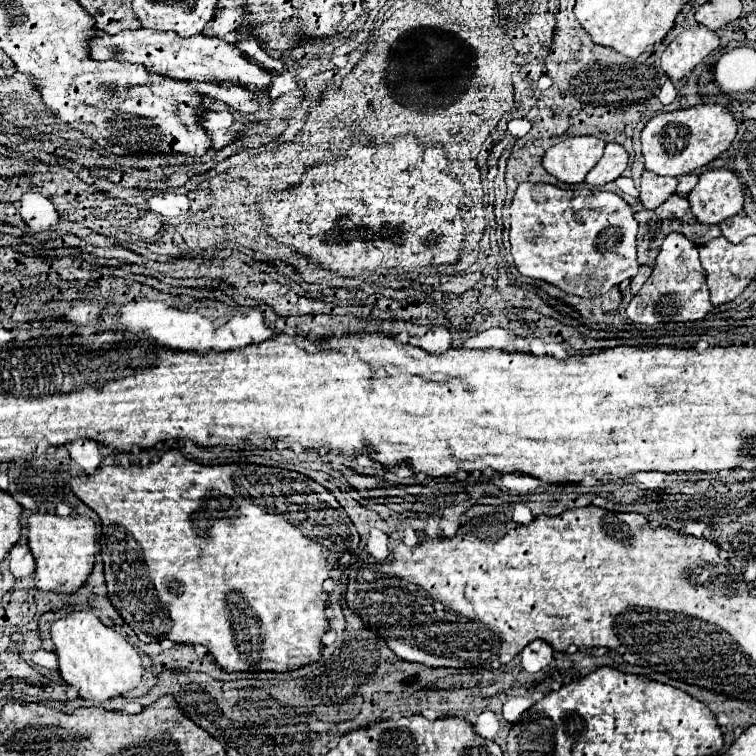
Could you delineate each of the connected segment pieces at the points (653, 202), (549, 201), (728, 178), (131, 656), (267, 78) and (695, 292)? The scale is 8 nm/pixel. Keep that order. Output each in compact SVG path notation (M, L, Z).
M644 172L640 182L640 196L644 208L658 208L668 196L674 194L678 180L676 178L664 178L656 176L654 172Z
M522 182L510 204L510 244L516 268L522 276L544 280L558 286L568 294L582 298L596 298L606 294L612 286L618 286L626 278L638 274L640 264L636 262L636 232L638 222L634 220L632 208L614 192L604 190L564 190L552 184Z
M726 168L708 170L688 194L688 202L702 224L720 224L742 210L742 184L738 176Z
M72 612L64 620L56 620L50 628L60 662L60 674L66 684L74 686L84 700L104 702L114 696L128 694L142 680L142 660L136 648L116 630L106 628L92 612Z
M122 30L114 36L98 32L88 42L88 52L92 60L120 60L130 64L142 64L148 72L170 76L176 80L198 80L198 82L210 82L210 84L224 84L232 82L246 88L256 90L268 90L272 84L270 70L254 64L250 58L244 56L244 52L222 38L208 38L208 36L190 36L182 38L174 32L158 32L158 30Z
M670 234L662 244L650 278L628 304L626 316L639 324L689 322L703 319L712 308L706 272L698 260L698 246L682 234Z

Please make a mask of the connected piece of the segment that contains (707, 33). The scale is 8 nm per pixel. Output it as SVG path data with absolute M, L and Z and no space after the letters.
M704 26L684 30L662 52L662 58L660 58L662 72L672 82L678 82L684 76L688 76L716 46L718 46L716 32Z

